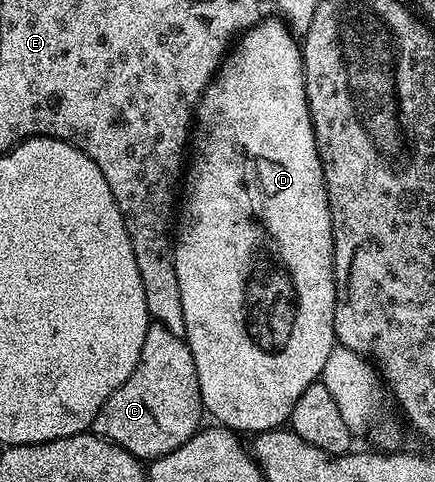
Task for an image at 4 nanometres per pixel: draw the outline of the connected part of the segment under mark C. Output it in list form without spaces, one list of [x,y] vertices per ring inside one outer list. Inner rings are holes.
[[[152,323],[145,331],[141,359],[133,375],[105,399],[101,411],[91,420],[91,429],[95,436],[112,441],[140,461],[150,463],[156,457],[169,455],[169,451],[177,451],[181,443],[189,443],[204,424],[203,417],[197,367],[186,340],[173,335],[169,327]]]

